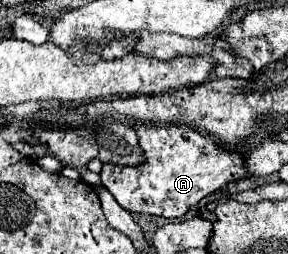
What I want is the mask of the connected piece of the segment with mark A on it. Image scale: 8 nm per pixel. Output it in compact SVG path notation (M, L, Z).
M138 123L134 129L138 133L140 147L145 152L144 163L138 167L120 167L108 163L100 173L102 185L126 211L178 219L200 199L222 189L228 181L246 177L244 157L240 153L228 151L212 137L206 137L190 127Z

